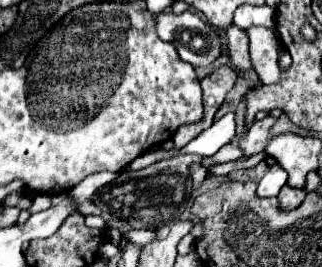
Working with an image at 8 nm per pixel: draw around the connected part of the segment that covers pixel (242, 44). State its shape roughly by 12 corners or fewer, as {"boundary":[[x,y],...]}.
{"boundary":[[229,26],[225,44],[231,64],[251,70],[245,30]]}

